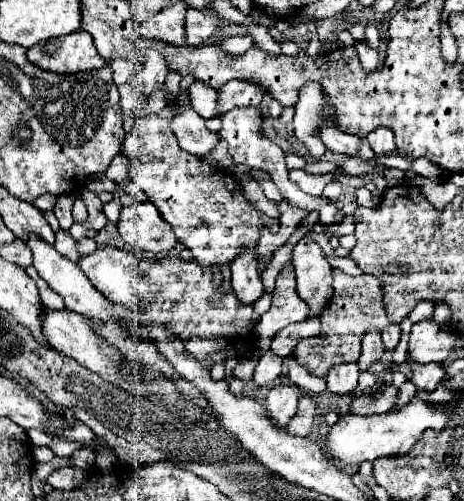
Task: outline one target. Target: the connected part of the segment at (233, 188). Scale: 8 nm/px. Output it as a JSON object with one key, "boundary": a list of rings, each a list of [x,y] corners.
{"boundary":[[[168,107],[162,113],[136,119],[134,131],[124,137],[120,149],[130,163],[129,179],[140,185],[160,215],[172,225],[178,243],[188,247],[200,265],[230,263],[244,247],[256,247],[260,225],[268,217],[246,201],[240,183],[232,175],[224,175],[200,157],[180,151],[168,123],[174,115],[176,109]]]}

